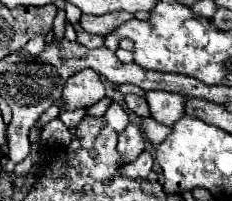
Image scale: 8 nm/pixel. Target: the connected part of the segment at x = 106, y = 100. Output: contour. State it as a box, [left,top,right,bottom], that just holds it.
[86,96,112,116]

